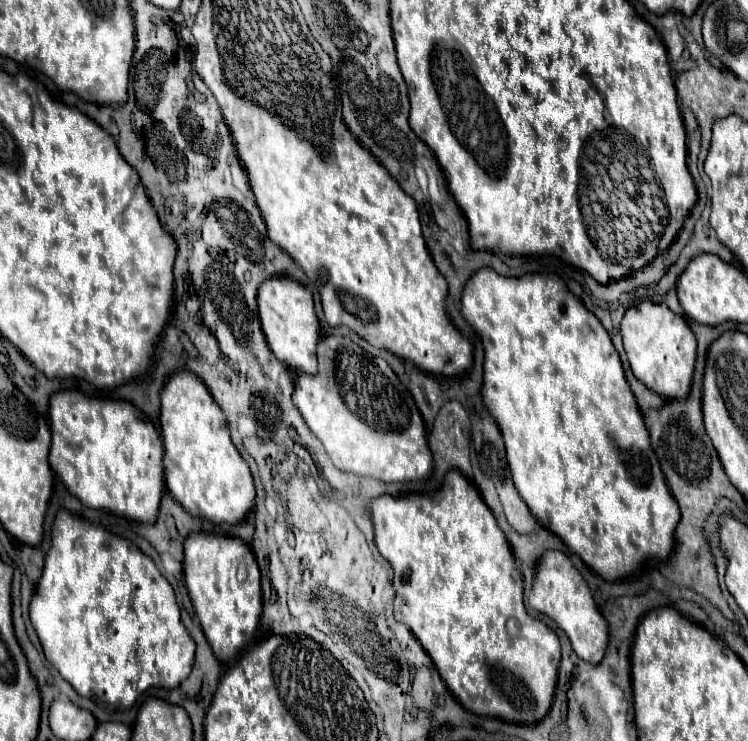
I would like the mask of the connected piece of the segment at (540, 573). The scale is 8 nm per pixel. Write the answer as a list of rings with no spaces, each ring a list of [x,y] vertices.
[[[546,551],[544,557],[540,559],[540,563],[536,567],[534,585],[532,585],[532,591],[528,597],[528,605],[534,611],[550,617],[568,635],[570,645],[580,659],[584,659],[592,665],[598,665],[602,661],[604,649],[608,647],[606,619],[596,609],[592,593],[586,585],[586,581],[582,579],[580,571],[572,565],[572,561],[562,551]]]

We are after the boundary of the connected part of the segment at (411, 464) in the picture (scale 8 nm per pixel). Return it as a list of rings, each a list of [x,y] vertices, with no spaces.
[[[342,335],[320,339],[318,363],[318,375],[298,375],[294,403],[310,431],[326,447],[332,463],[342,471],[374,477],[384,483],[432,477],[434,461],[422,415],[410,391],[388,363]]]

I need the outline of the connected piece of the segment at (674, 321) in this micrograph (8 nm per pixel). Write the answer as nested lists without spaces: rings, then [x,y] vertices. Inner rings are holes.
[[[644,301],[630,307],[622,319],[622,339],[632,371],[648,389],[660,393],[664,399],[684,399],[692,387],[692,373],[696,365],[696,337],[686,319],[672,313],[664,303]]]

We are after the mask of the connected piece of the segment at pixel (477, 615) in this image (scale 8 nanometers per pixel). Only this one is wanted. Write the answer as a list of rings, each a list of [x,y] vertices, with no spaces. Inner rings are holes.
[[[450,469],[446,475],[446,481],[442,489],[436,495],[406,495],[406,497],[392,497],[392,495],[382,495],[378,499],[372,499],[370,503],[370,513],[374,521],[374,531],[376,531],[376,547],[380,555],[392,565],[394,569],[394,617],[396,621],[404,623],[410,627],[410,631],[416,635],[416,639],[422,643],[426,653],[432,657],[434,665],[438,667],[444,683],[448,689],[454,693],[454,697],[472,713],[476,715],[488,715],[488,717],[498,717],[502,721],[514,721],[518,725],[536,725],[542,721],[542,717],[548,715],[552,701],[554,701],[554,689],[556,689],[556,679],[558,679],[558,665],[560,665],[560,643],[558,637],[552,629],[548,629],[544,623],[532,619],[526,609],[524,609],[524,581],[520,569],[516,569],[516,561],[512,555],[512,547],[498,527],[492,511],[484,501],[480,499],[480,493],[470,485],[470,481],[458,471]]]

